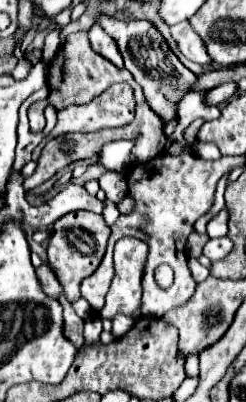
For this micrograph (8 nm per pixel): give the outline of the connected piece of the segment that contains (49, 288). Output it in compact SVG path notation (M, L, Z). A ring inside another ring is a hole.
M42 263L38 269L36 269L36 277L40 279L40 285L42 285L42 291L46 291L46 295L52 295L54 299L58 299L62 295L62 287L60 287L60 281L56 279L56 275L48 269L46 263Z

